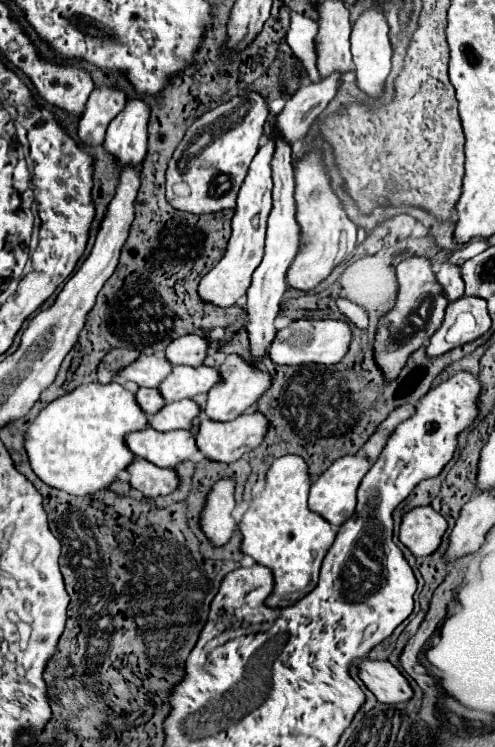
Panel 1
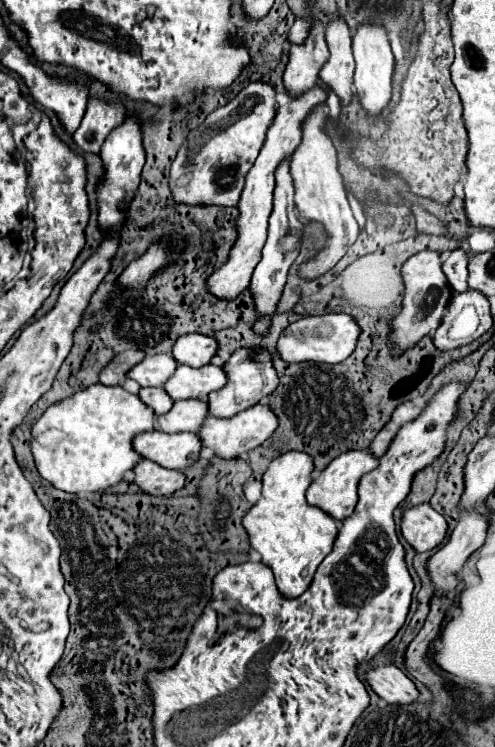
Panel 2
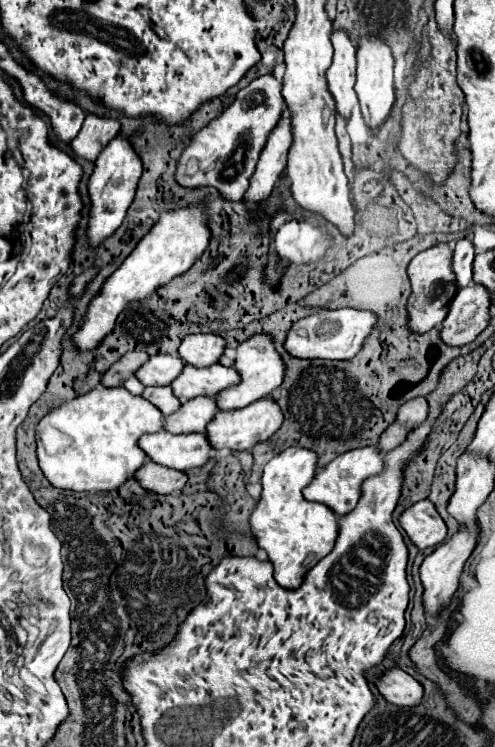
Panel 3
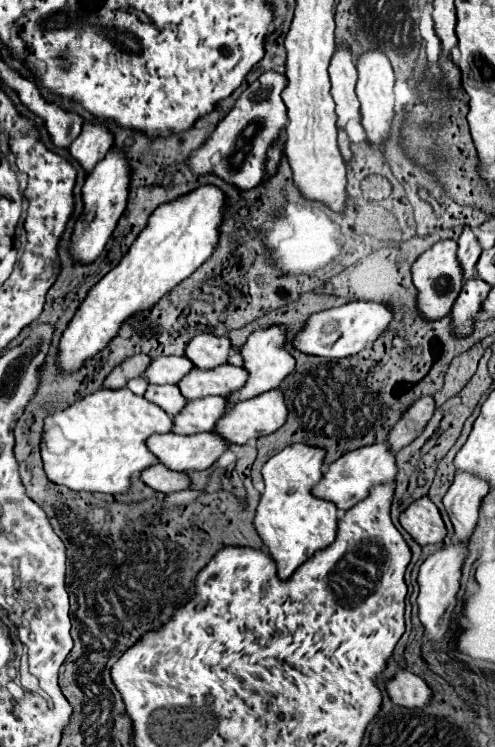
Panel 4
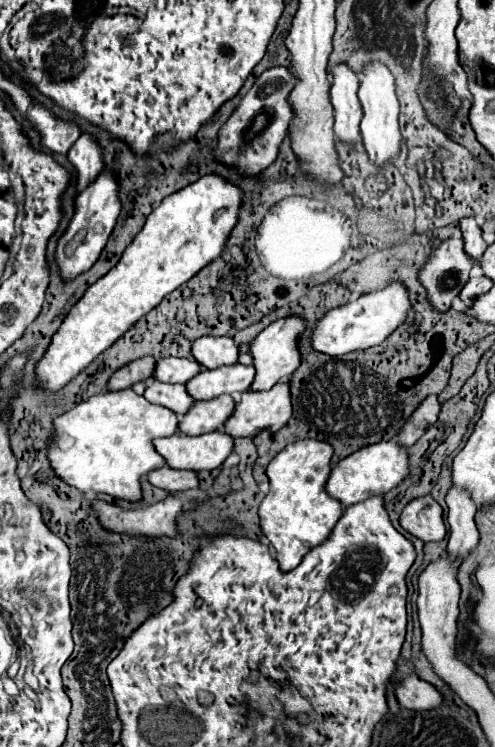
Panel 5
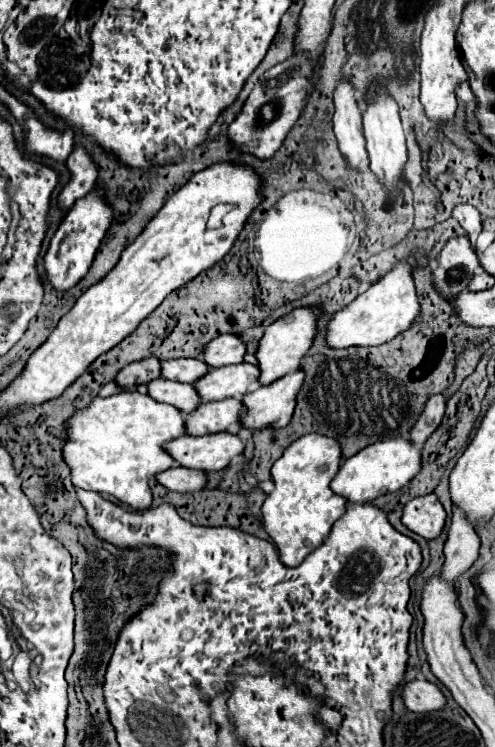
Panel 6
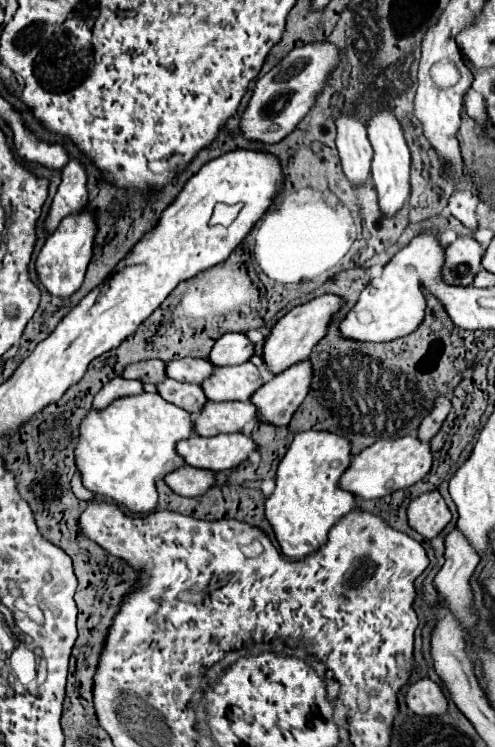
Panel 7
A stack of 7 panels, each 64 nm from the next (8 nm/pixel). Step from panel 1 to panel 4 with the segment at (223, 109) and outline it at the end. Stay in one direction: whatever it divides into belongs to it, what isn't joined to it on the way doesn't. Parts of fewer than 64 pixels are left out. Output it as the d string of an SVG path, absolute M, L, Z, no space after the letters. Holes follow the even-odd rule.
M264 72L256 82L252 82L236 100L234 108L216 124L214 132L198 152L190 152L186 166L196 178L214 174L226 184L236 186L238 190L250 190L260 184L264 176L266 152L286 128L286 106L282 102L282 90L286 88L286 76L276 72Z

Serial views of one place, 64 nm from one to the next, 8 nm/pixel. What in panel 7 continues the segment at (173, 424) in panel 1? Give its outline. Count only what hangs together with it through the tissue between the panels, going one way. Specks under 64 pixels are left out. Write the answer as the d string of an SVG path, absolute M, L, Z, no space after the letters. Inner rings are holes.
M208 402L204 412L194 416L194 432L200 436L242 432L254 422L256 406L252 402Z

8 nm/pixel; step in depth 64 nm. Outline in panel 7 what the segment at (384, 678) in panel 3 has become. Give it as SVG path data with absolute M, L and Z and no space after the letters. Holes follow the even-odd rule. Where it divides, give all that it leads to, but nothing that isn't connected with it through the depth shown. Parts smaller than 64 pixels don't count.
M422 678L408 686L406 704L418 716L440 716L446 712L446 696L430 678Z

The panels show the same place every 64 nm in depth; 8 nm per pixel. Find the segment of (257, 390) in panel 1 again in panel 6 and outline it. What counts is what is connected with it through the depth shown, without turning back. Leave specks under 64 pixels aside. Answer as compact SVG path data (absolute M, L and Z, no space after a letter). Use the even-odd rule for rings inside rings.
M296 308L266 328L264 336L258 342L258 350L256 350L256 360L258 360L258 368L260 368L258 380L262 386L268 386L268 384L276 382L278 378L282 378L290 372L296 372L300 368L300 362L306 356L306 352L312 344L312 338L316 334L318 316L320 316L320 312L316 308Z

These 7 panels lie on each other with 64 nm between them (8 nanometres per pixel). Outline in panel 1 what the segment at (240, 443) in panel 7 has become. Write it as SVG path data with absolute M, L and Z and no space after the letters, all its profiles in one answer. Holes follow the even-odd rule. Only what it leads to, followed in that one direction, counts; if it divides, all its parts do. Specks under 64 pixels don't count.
M144 428L130 432L124 442L134 456L144 458L160 468L174 468L198 450L194 436L188 430L158 432L154 428Z

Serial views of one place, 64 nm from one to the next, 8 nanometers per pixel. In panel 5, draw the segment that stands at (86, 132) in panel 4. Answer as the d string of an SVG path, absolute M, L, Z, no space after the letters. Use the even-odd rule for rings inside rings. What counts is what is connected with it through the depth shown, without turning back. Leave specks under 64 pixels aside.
M82 134L74 142L74 146L68 150L68 160L78 170L78 192L84 190L104 166L100 144L90 134Z

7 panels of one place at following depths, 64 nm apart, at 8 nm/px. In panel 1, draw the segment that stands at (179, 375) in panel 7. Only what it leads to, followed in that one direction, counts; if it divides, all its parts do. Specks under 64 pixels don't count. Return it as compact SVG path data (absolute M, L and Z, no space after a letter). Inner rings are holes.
M142 354L138 360L128 364L128 368L120 370L120 378L132 380L144 388L156 388L172 370L170 362L164 356L146 356Z

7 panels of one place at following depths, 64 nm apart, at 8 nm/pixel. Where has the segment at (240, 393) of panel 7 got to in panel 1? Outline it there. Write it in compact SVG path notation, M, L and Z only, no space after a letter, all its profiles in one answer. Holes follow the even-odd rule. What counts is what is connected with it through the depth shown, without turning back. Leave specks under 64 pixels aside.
M172 366L172 372L160 382L158 392L166 402L194 398L198 394L206 394L216 382L220 374L216 368L208 366Z

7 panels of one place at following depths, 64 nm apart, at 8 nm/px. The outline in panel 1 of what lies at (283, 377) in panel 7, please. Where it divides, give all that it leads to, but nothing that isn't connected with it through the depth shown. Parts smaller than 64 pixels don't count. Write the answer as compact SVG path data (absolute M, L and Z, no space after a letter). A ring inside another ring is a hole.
M246 412L232 422L214 422L202 414L196 446L206 460L236 462L254 450L268 430L268 420L260 412Z

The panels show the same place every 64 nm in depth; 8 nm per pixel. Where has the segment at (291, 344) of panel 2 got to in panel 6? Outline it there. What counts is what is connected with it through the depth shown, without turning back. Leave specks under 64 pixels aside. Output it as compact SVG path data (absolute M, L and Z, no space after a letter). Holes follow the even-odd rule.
M400 262L392 272L388 272L382 280L372 284L366 292L362 292L356 300L352 300L348 306L338 310L328 326L326 326L326 344L328 348L344 350L352 346L380 346L414 322L414 318L420 314L418 296L414 290L414 282L410 276L410 264Z

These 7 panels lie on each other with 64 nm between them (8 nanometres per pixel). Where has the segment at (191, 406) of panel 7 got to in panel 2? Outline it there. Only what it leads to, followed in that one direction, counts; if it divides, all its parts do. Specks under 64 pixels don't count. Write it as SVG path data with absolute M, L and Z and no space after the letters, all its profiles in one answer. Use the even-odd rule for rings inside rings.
M140 388L138 398L154 410L154 414L166 414L172 408L172 398L164 392L164 388Z

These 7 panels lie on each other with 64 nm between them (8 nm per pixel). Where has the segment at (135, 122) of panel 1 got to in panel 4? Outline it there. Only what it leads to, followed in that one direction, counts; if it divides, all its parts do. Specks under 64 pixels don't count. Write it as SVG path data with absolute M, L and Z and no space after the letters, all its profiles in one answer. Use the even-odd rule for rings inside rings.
M110 148L108 156L104 160L100 160L100 164L96 164L96 168L88 174L86 184L82 188L84 214L76 222L76 228L72 234L72 248L70 248L76 262L80 262L80 264L92 262L104 250L108 238L112 236L112 232L128 204L130 174L132 172L128 172L128 160L124 160L124 152L120 152L118 148Z

